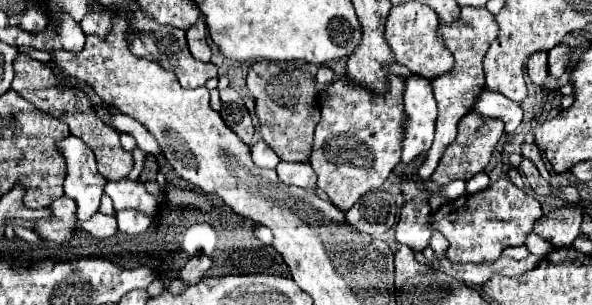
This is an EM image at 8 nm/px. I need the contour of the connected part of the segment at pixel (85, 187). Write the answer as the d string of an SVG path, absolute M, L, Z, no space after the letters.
M70 135L60 145L68 165L64 191L76 201L78 219L86 221L94 213L98 213L100 199L104 195L104 185L108 181L98 173L94 151L82 139Z

